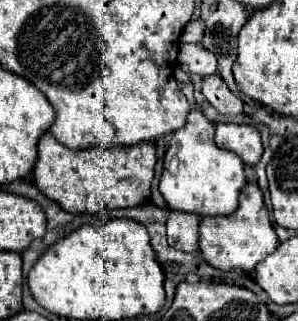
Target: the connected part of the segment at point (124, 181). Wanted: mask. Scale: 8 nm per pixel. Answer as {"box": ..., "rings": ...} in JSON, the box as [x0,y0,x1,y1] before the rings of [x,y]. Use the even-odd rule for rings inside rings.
{"box":[33,132,155,214],"rings":[[[45,132],[37,142],[37,162],[33,178],[37,188],[63,210],[73,214],[91,214],[113,208],[139,206],[149,198],[155,176],[155,144],[139,142],[135,146],[69,150]]]}

